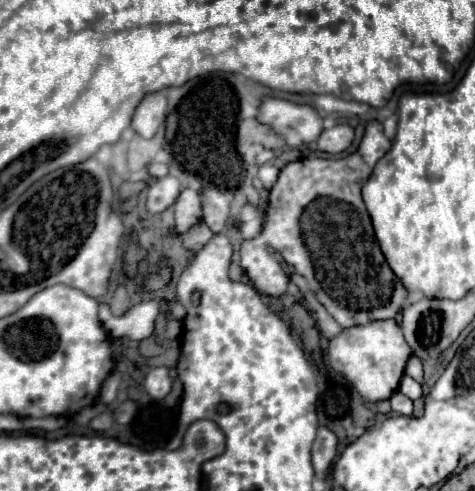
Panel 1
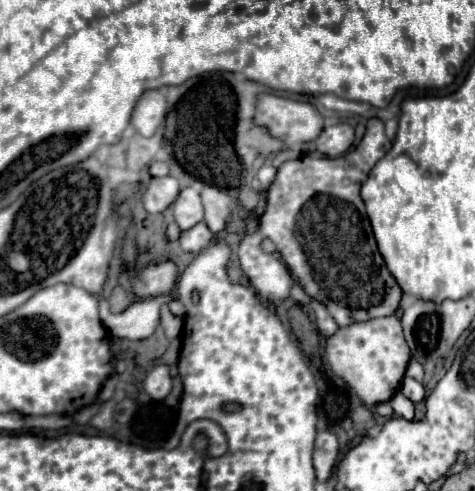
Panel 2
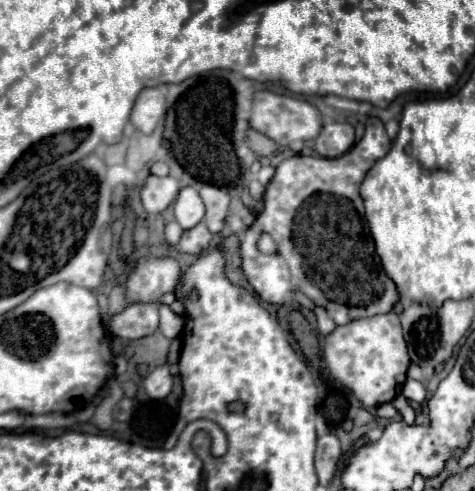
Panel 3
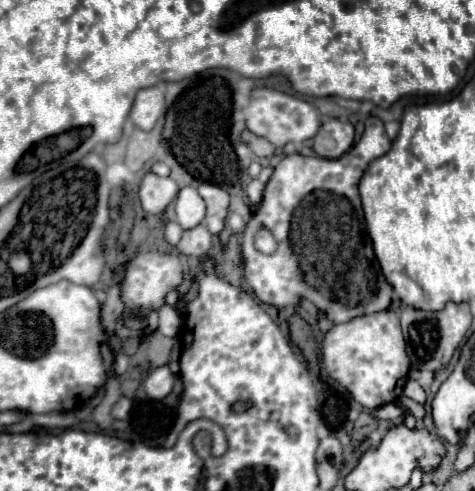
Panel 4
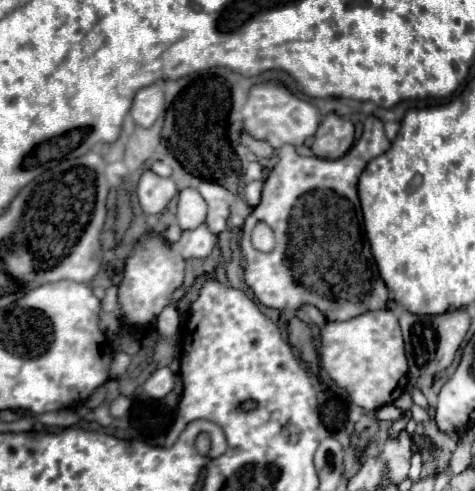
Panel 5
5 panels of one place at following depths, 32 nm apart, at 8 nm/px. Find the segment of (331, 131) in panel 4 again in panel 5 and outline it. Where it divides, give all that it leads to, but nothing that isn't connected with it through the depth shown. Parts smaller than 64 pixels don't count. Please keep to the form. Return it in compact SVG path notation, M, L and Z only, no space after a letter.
M332 112L318 126L310 150L318 158L340 158L350 150L352 142L354 142L354 124Z

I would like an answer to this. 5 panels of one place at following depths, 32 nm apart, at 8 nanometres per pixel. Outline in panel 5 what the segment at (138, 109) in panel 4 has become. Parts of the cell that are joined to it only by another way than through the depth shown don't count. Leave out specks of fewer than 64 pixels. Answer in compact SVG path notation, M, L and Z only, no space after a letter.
M150 84L140 88L140 92L134 96L134 104L130 108L130 116L138 126L152 126L156 118L164 114L164 90L160 84Z

